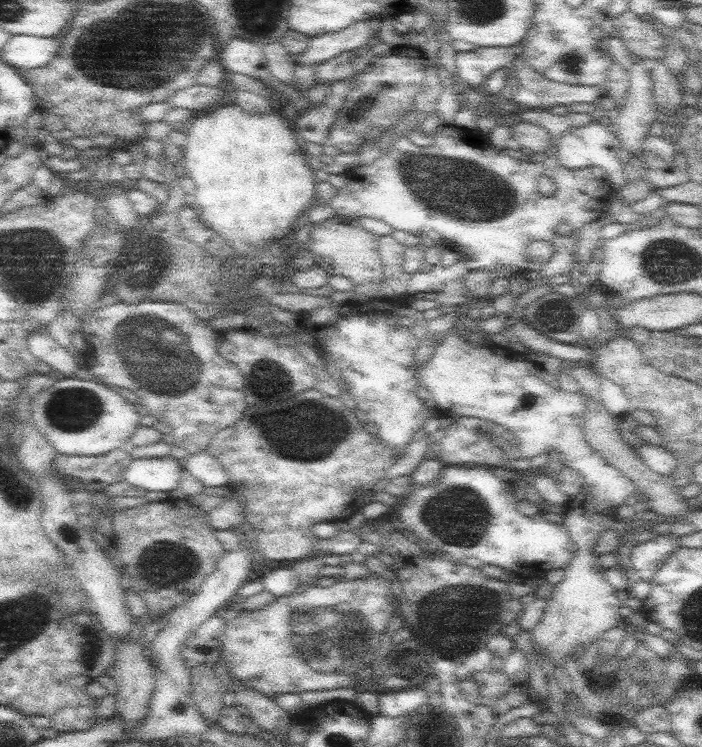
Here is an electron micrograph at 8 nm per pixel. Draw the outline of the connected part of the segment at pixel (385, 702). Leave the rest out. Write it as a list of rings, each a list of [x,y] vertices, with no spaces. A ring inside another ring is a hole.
[[[424,688],[402,690],[402,692],[383,692],[380,695],[380,712],[390,718],[411,715],[420,704],[428,703],[428,692]]]

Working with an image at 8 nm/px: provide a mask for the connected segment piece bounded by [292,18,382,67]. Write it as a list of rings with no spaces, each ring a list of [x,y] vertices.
[[[381,20],[359,21],[335,33],[310,37],[306,51],[302,55],[296,55],[292,61],[296,66],[317,67],[341,52],[369,45],[378,38],[376,32],[380,31]]]

